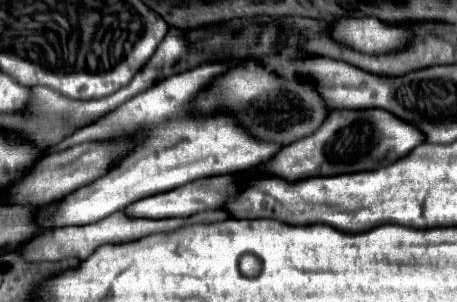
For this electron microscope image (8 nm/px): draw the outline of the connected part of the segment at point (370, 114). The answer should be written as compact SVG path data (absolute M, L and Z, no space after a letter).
M380 109L334 111L326 117L322 127L316 129L312 135L298 139L298 143L286 145L274 159L260 165L258 169L246 171L244 175L268 173L268 175L280 175L288 181L298 181L314 175L372 171L408 155L408 151L412 151L412 147L420 143L424 143L424 135L420 135L416 127L408 127L408 123L396 119L388 111L380 111Z

